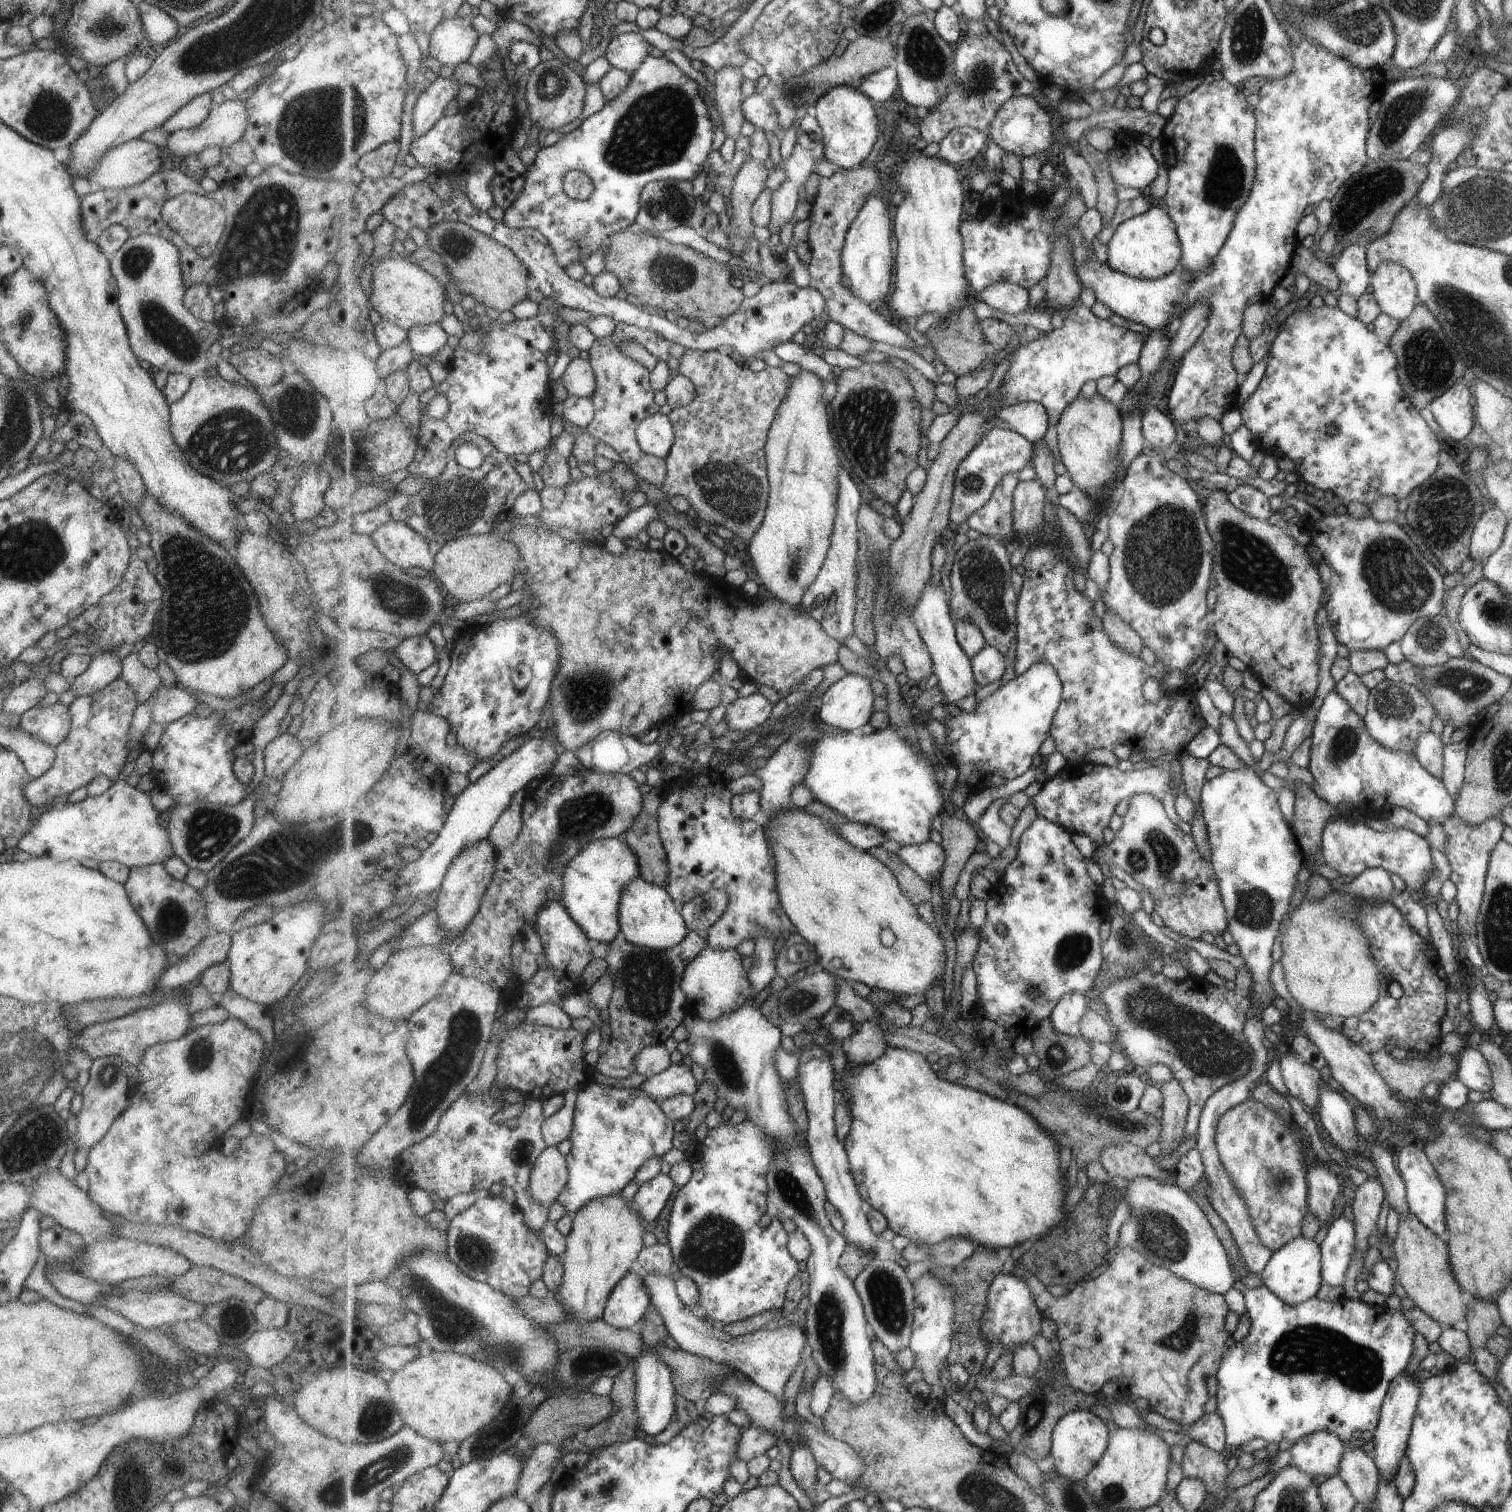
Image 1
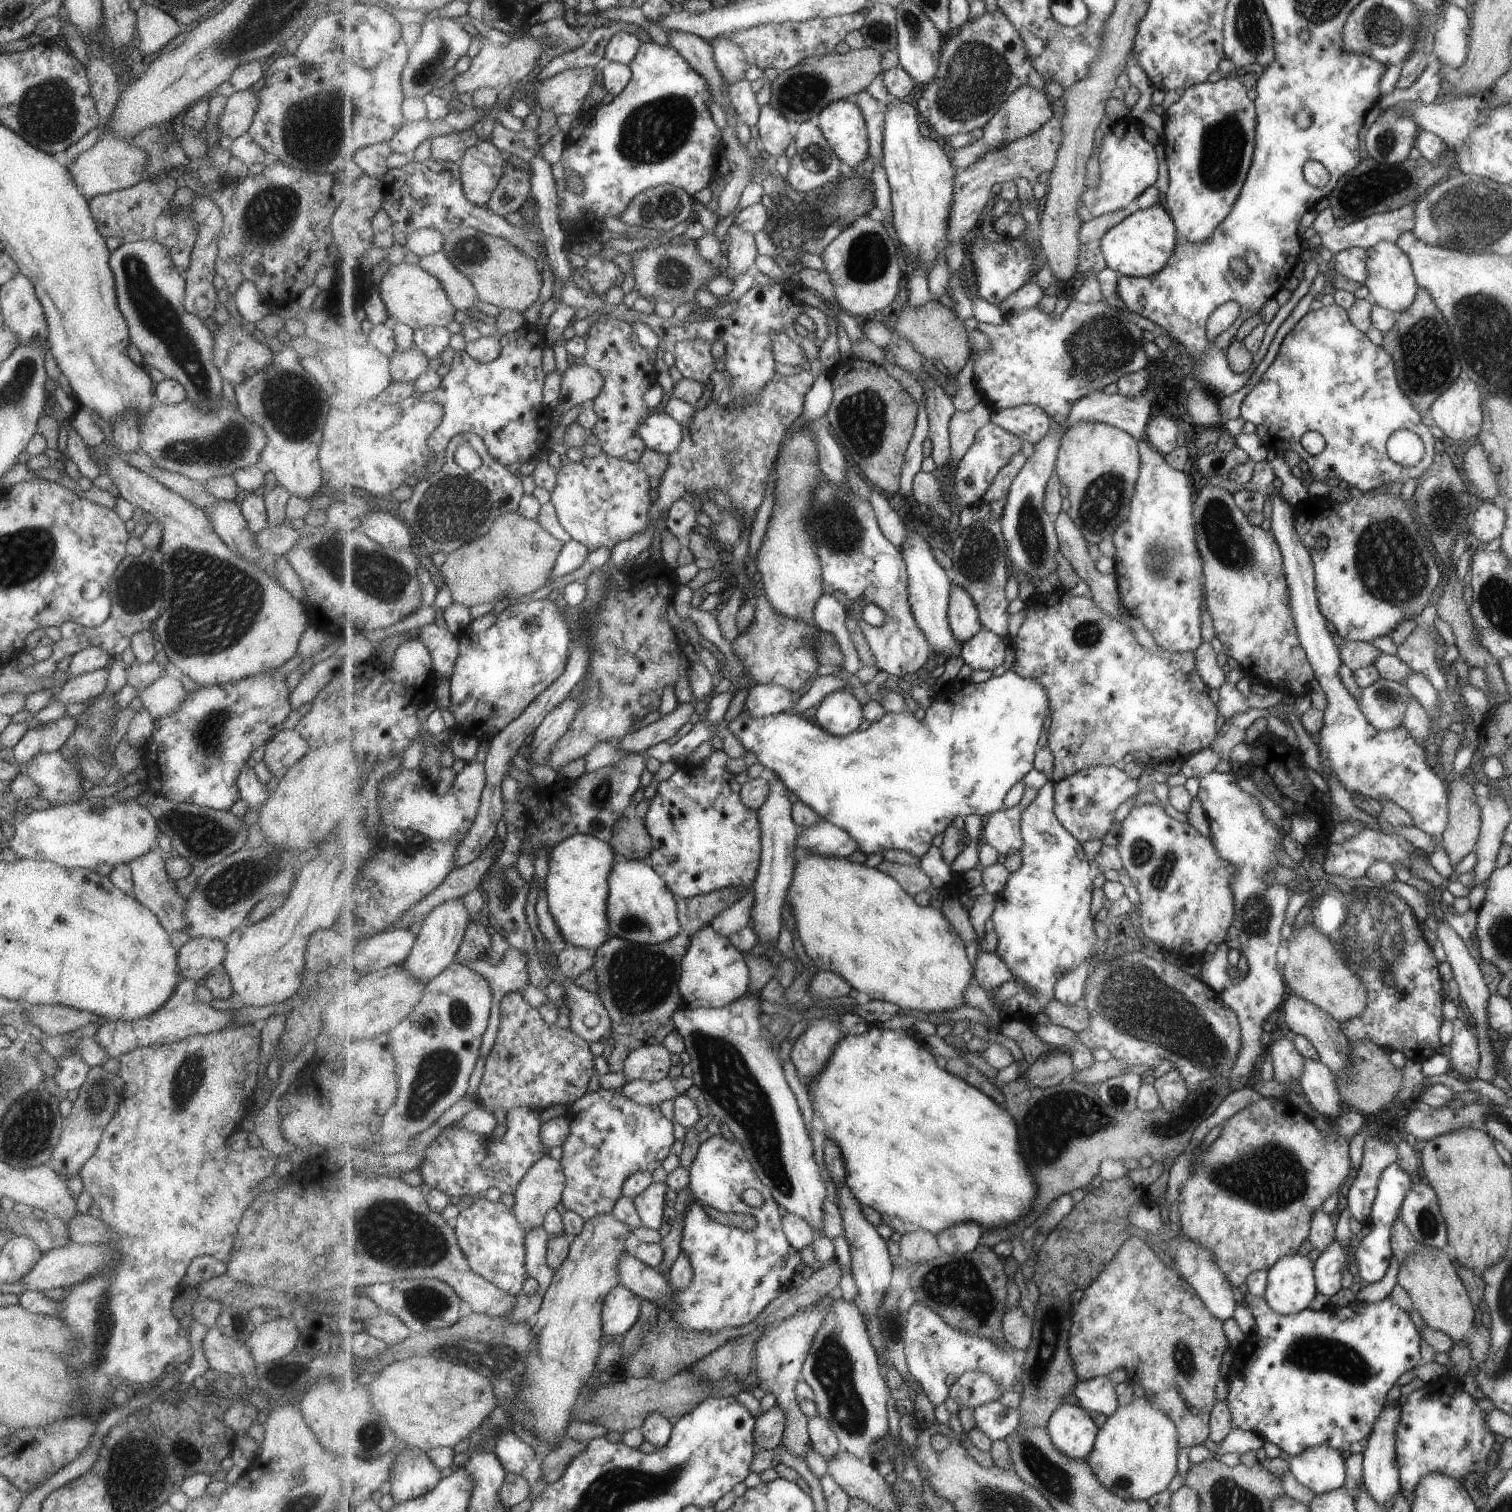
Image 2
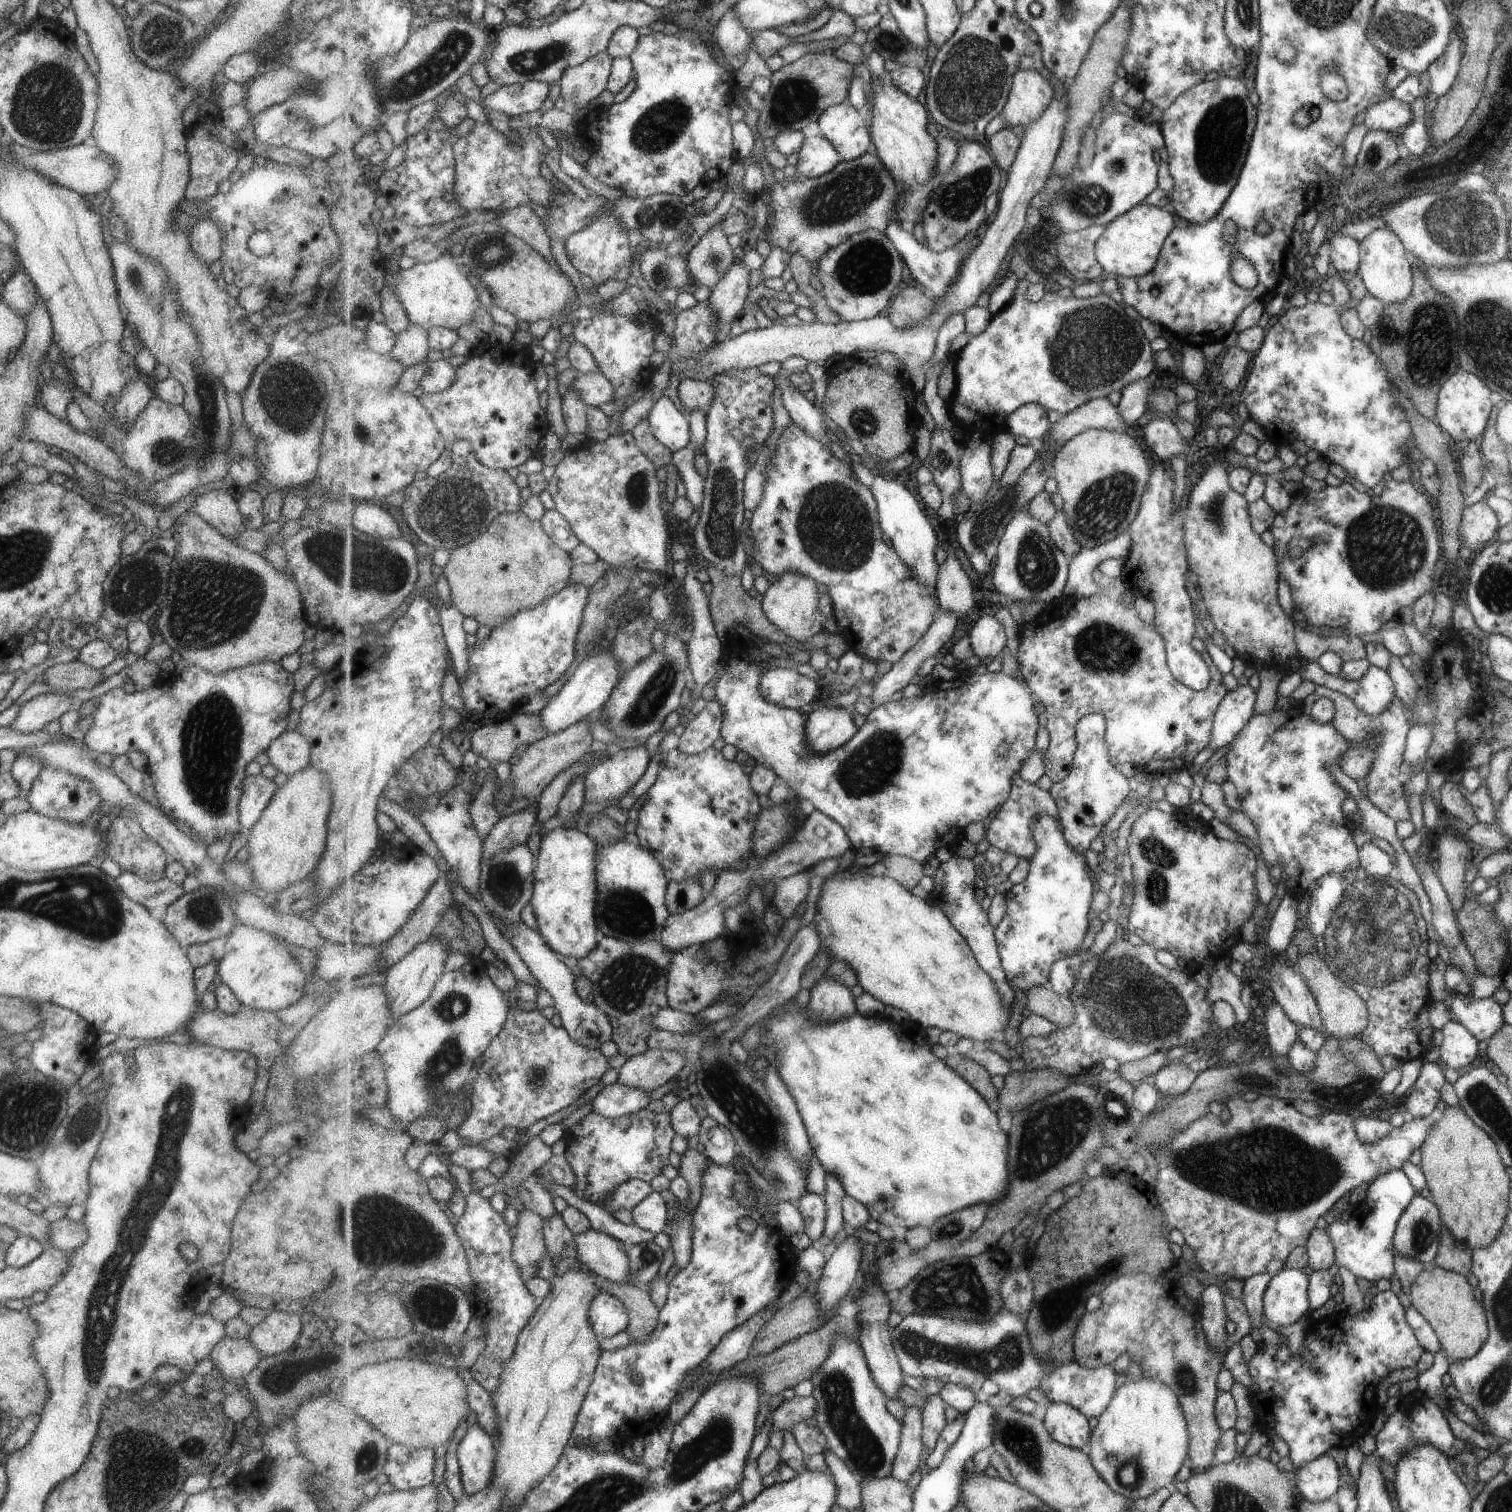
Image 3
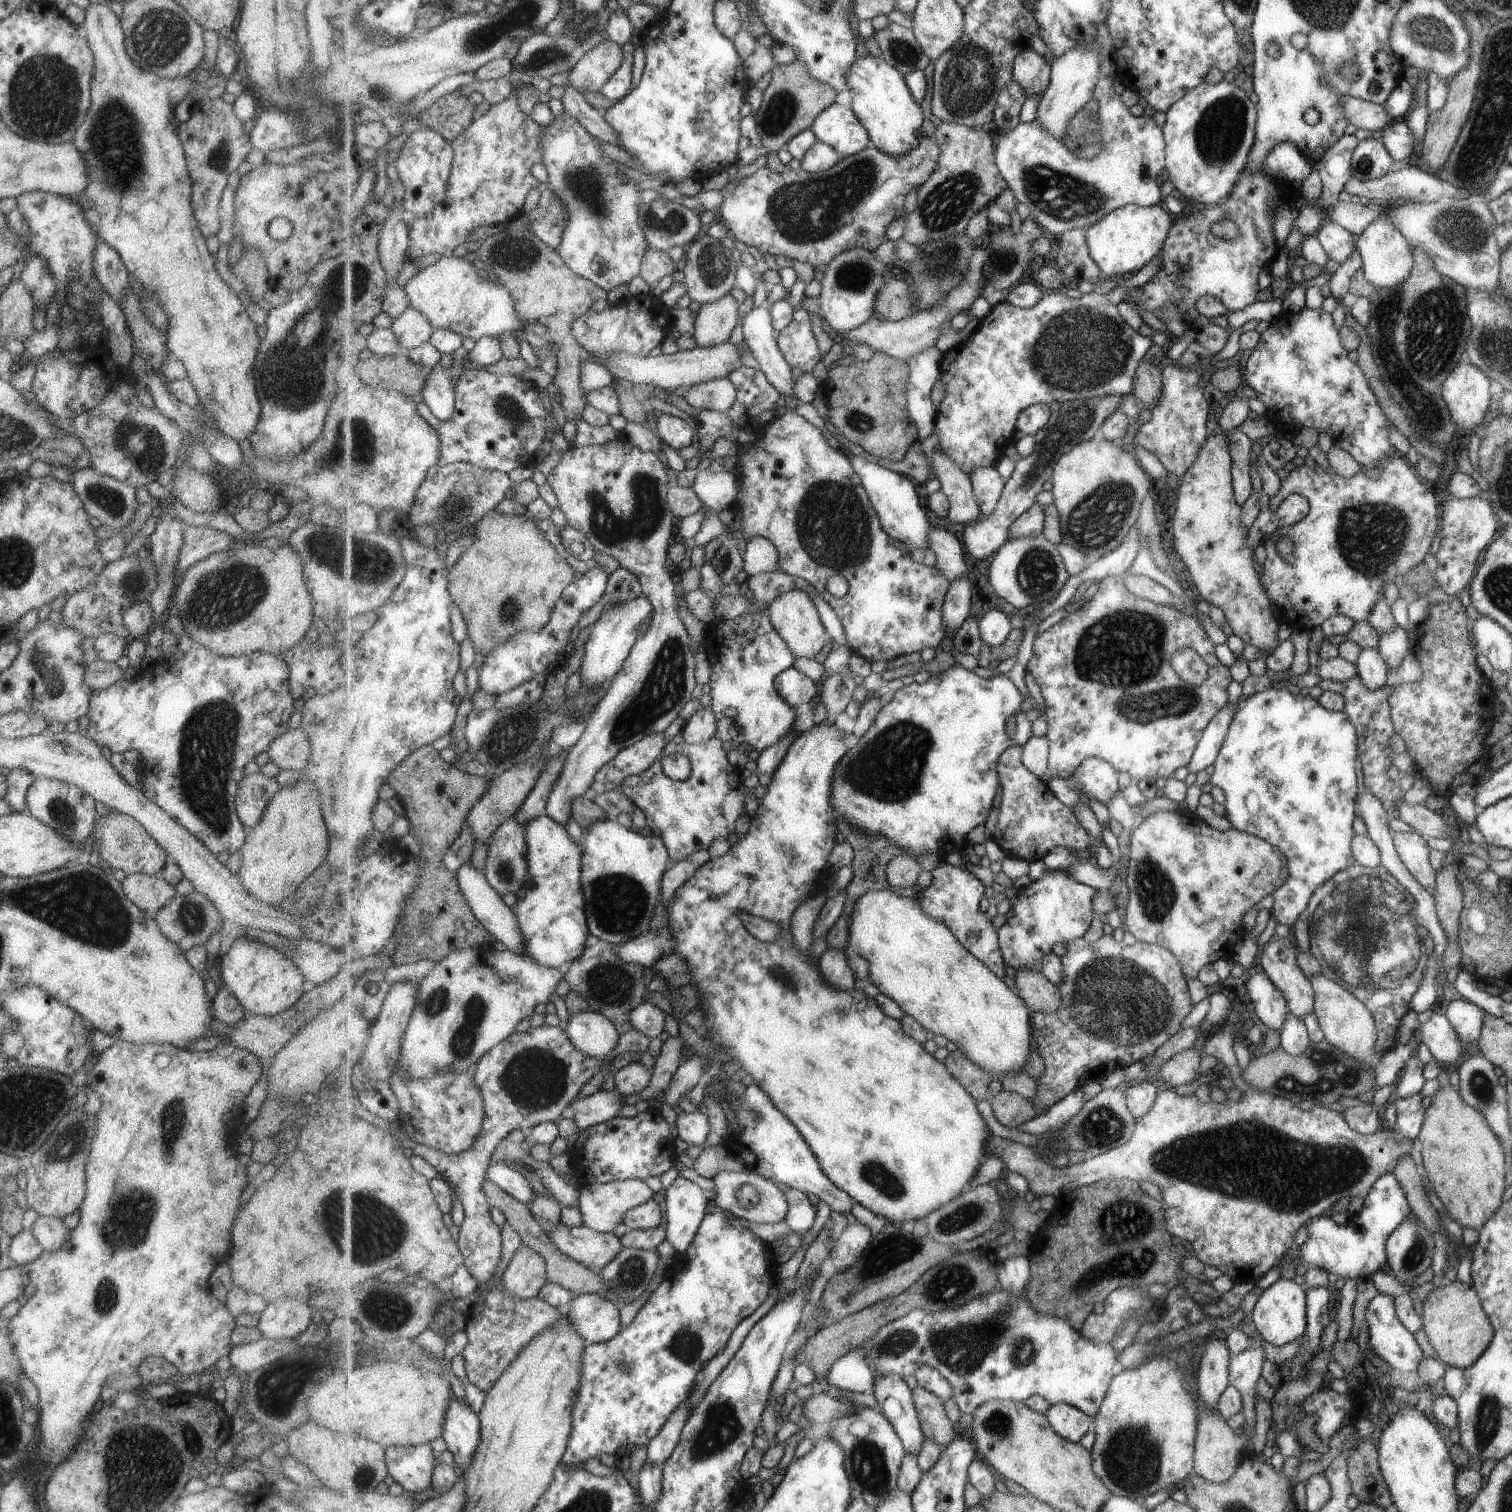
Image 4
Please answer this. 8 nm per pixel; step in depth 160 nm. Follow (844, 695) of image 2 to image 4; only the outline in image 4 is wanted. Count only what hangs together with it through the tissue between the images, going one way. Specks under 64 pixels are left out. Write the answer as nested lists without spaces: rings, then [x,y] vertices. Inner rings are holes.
[[[819,723],[813,725],[810,729],[797,735],[797,738],[791,743],[786,757],[781,766],[774,774],[768,791],[759,800],[761,806],[757,816],[751,820],[751,826],[744,837],[739,838],[737,844],[721,858],[711,857],[703,868],[700,868],[695,876],[692,876],[683,888],[677,893],[677,898],[669,906],[669,926],[672,928],[675,940],[677,941],[673,953],[679,954],[686,962],[689,968],[690,976],[699,984],[699,988],[705,992],[703,996],[702,1007],[706,1013],[706,1019],[699,1032],[709,1037],[719,1048],[725,1048],[730,1058],[741,1064],[742,1074],[746,1072],[753,1080],[759,1083],[767,1094],[775,1101],[775,1104],[789,1117],[795,1126],[801,1131],[804,1138],[807,1139],[809,1146],[817,1155],[822,1169],[826,1175],[841,1190],[847,1191],[858,1204],[876,1214],[881,1214],[885,1219],[893,1224],[901,1226],[905,1220],[925,1219],[933,1211],[943,1208],[954,1198],[957,1198],[967,1188],[971,1188],[971,1181],[976,1173],[987,1160],[988,1142],[992,1135],[987,1127],[985,1118],[981,1116],[977,1108],[977,1099],[957,1080],[944,1061],[939,1062],[935,1056],[925,1050],[923,1043],[913,1038],[902,1025],[902,1021],[890,1018],[879,1009],[879,1002],[869,998],[862,990],[839,991],[832,989],[823,978],[823,972],[819,966],[819,960],[814,964],[809,964],[809,952],[798,952],[793,944],[793,932],[791,932],[791,916],[795,910],[813,896],[815,889],[813,879],[828,878],[827,860],[829,852],[835,848],[837,828],[836,810],[833,808],[831,798],[831,787],[833,787],[834,772],[839,766],[841,760],[845,758],[848,751],[848,744],[854,740],[852,736],[839,730],[834,723]],[[746,912],[759,918],[767,918],[775,922],[780,927],[778,939],[773,942],[759,940],[755,938],[743,924],[741,914]]]

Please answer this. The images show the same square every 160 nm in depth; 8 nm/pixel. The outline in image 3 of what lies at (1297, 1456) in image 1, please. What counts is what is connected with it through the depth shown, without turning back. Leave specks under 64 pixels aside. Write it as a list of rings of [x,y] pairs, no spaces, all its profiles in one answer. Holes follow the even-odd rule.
[[[1319,1455],[1295,1469],[1295,1486],[1305,1501],[1320,1503],[1337,1490],[1339,1473],[1338,1465],[1332,1457]]]

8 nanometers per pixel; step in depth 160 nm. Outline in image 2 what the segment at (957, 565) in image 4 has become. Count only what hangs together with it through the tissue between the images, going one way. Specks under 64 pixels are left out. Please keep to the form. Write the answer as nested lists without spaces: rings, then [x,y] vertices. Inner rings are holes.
[[[954,582],[952,583],[948,613],[954,635],[962,644],[969,642],[984,628],[972,594],[969,594],[965,587],[960,587]]]

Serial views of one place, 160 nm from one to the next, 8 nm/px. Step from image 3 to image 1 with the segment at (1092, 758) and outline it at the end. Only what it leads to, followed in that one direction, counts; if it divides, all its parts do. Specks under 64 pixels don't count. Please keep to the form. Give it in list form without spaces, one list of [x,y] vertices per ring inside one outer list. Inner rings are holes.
[[[1163,758],[1160,764],[1151,764],[1144,769],[1122,772],[1117,767],[1083,762],[1079,765],[1068,764],[1054,777],[1046,780],[1039,792],[1032,796],[1032,802],[1041,817],[1063,825],[1071,833],[1091,836],[1097,844],[1103,844],[1103,832],[1109,826],[1117,804],[1133,795],[1149,793],[1161,796],[1169,793],[1172,761]]]

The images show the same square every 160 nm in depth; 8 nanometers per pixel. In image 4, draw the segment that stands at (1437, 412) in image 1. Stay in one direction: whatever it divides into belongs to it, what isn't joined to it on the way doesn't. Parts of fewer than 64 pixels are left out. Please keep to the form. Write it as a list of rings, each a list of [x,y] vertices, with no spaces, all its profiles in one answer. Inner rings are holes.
[[[1458,364],[1441,386],[1451,420],[1462,432],[1474,431],[1489,406],[1489,378],[1475,365]]]

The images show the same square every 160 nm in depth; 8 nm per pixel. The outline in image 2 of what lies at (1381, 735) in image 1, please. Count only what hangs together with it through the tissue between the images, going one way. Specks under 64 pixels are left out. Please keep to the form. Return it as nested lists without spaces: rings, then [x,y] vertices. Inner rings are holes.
[[[1377,679],[1372,685],[1363,687],[1358,699],[1358,707],[1376,729],[1380,731],[1391,730],[1392,728],[1402,726],[1402,718],[1406,709],[1408,695],[1410,692],[1405,684],[1388,681],[1385,679]]]

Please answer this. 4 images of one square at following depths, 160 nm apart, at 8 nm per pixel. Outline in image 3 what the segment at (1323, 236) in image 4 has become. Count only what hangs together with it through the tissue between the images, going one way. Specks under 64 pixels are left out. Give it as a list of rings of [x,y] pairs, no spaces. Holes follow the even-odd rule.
[[[1335,232],[1330,237],[1328,260],[1337,274],[1355,273],[1358,270],[1358,242]]]

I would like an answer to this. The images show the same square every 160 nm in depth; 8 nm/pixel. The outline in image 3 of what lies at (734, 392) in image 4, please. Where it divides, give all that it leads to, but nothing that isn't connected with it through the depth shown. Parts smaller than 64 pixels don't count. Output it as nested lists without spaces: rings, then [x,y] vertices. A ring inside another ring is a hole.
[[[687,377],[681,380],[676,386],[676,398],[679,398],[681,400],[681,404],[691,410],[700,408],[707,411],[712,405],[715,393],[716,385],[714,385],[710,380],[704,381],[701,379]]]

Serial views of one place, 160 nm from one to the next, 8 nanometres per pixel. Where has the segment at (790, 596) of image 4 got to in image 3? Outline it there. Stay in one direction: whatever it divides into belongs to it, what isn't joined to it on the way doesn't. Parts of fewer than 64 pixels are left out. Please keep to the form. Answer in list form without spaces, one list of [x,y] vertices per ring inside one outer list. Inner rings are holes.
[[[789,571],[776,577],[777,579],[770,584],[762,600],[762,607],[772,623],[801,644],[806,643],[807,639],[813,639],[821,631],[835,630],[834,618],[827,618],[819,608],[822,589],[814,578],[799,571]]]

